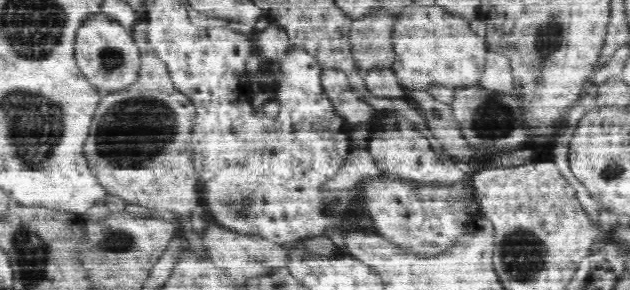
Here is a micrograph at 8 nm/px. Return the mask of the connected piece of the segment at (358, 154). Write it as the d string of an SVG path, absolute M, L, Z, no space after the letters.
M355 149L347 156L341 170L326 182L326 188L351 188L353 184L381 177L383 169L375 162L368 149Z

